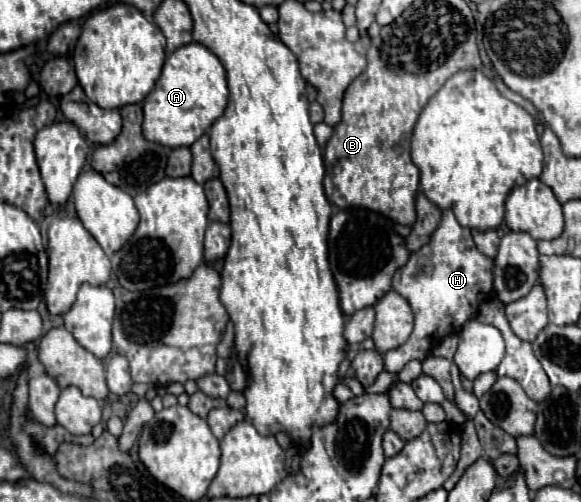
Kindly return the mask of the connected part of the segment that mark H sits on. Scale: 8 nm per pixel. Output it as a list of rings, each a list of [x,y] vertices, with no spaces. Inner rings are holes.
[[[442,211],[442,221],[430,241],[418,253],[412,253],[410,261],[394,275],[392,289],[410,303],[414,313],[414,331],[404,345],[384,353],[386,371],[398,373],[410,359],[424,359],[434,343],[458,333],[466,321],[476,317],[480,303],[484,303],[494,291],[492,267],[494,259],[476,249],[470,229],[462,227],[452,211]],[[418,261],[428,261],[430,265],[422,271],[418,269]]]

